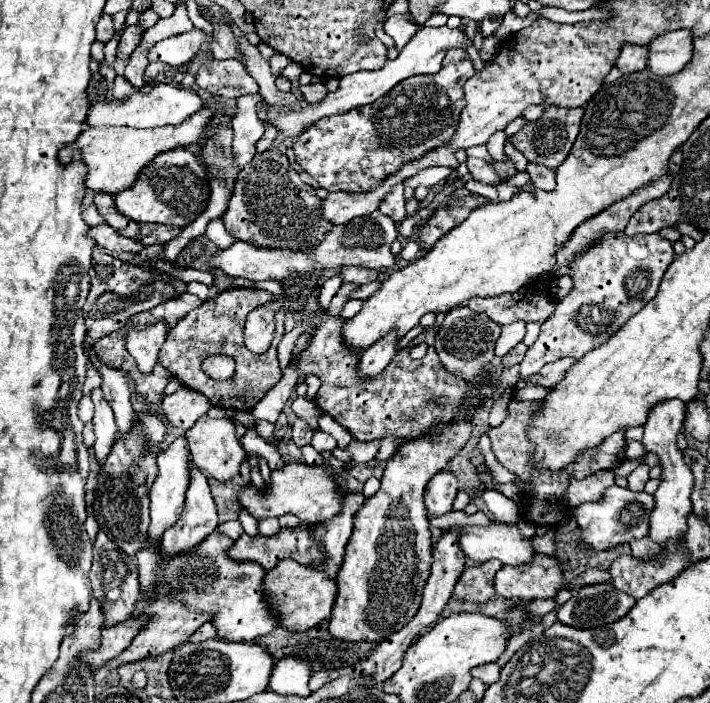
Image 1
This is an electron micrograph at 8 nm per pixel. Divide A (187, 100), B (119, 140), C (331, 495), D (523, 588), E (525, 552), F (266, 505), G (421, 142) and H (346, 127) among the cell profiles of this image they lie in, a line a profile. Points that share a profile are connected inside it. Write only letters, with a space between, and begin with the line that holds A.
A
B
C F
D
E
G H

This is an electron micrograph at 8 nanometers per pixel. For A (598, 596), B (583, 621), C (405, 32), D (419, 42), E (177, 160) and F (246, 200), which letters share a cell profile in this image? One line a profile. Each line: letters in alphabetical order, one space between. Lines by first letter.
A B
C
D
E
F

